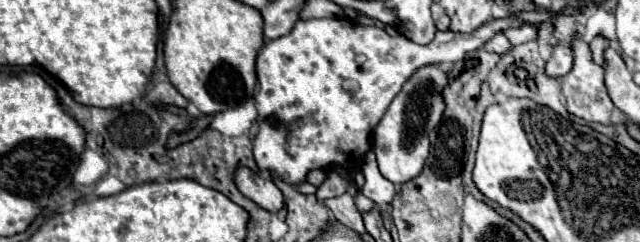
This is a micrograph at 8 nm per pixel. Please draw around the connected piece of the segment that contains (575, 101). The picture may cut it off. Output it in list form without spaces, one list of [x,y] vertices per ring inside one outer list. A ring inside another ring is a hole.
[[[575,35],[571,39],[571,49],[573,49],[573,69],[561,77],[561,89],[565,95],[565,107],[571,115],[585,119],[585,121],[593,121],[593,123],[601,123],[601,125],[609,125],[611,123],[611,113],[613,113],[613,103],[607,95],[607,89],[603,85],[603,67],[595,65],[591,59],[591,49],[589,45],[581,39],[581,35]]]

